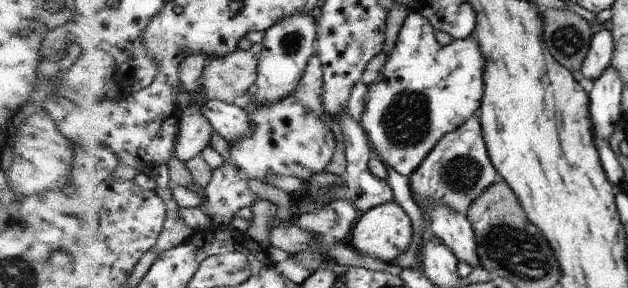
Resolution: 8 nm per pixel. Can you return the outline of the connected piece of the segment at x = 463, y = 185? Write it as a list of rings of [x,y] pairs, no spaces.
[[[478,114],[470,117],[456,131],[450,132],[426,156],[424,163],[410,176],[410,187],[416,205],[423,214],[434,205],[449,205],[452,211],[467,214],[478,196],[494,184],[497,168],[489,157],[484,130]]]

